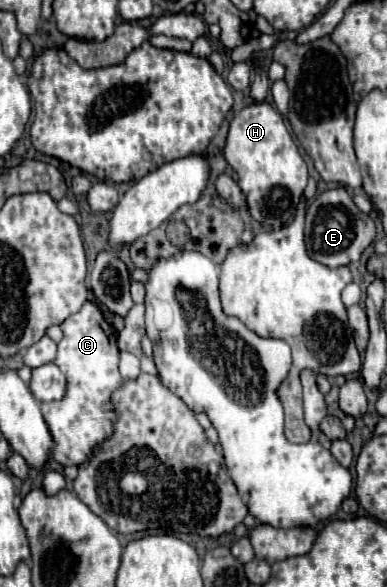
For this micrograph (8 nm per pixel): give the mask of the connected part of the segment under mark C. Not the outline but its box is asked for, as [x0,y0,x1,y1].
[41,301,123,465]

